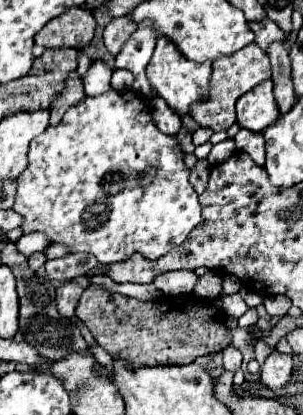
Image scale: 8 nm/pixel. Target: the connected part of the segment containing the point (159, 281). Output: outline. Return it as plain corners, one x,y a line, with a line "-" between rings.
169,271
157,275
153,285
169,297
177,297
177,295
189,295
195,289
197,279
199,277
195,275
195,271

